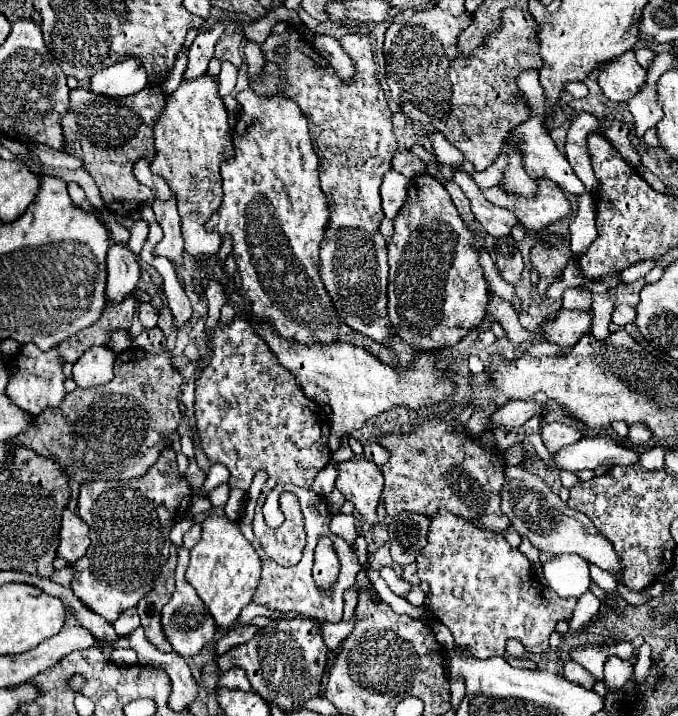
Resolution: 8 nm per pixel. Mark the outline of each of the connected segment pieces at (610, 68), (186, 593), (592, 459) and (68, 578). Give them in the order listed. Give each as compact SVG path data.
M633 49L599 65L597 83L611 101L627 101L645 83L645 69L637 63Z
M181 547L179 549L179 563L177 563L177 569L175 569L175 593L173 593L171 601L165 605L163 629L165 629L165 635L169 637L169 641L173 645L173 651L177 651L183 657L193 657L213 639L215 621L213 621L211 613L207 611L207 607L203 605L203 601L197 597L195 589L185 579L187 563L189 563L189 551L185 547Z
M537 433L531 435L531 443L537 449L537 455L543 459L547 469L577 473L583 469L597 469L599 465L635 465L639 455L633 449L625 449L619 441L609 439L607 435L589 435L581 441L563 447L557 453L549 453L541 445Z
M67 565L65 569L55 571L55 573L53 573L53 577L51 577L51 581L59 583L59 585L63 585L63 587L69 587L69 585L71 585L71 581L73 581L73 577L75 577L73 565Z

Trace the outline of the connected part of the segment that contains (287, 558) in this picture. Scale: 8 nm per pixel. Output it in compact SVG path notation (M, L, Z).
M237 315L231 325L217 323L211 331L205 331L207 337L211 337L211 361L197 373L195 379L195 423L197 423L197 435L199 435L199 447L209 457L211 463L223 463L231 471L229 485L247 491L251 485L251 479L255 473L265 471L267 483L264 484L259 496L255 519L253 519L253 531L255 537L261 541L263 551L279 565L291 567L301 561L301 551L306 545L306 534L304 531L304 518L301 517L301 509L297 503L297 497L293 493L283 493L279 503L281 511L285 515L285 521L281 527L273 529L267 527L261 508L265 503L267 494L275 485L294 483L297 487L309 489L313 485L315 475L331 461L331 453L327 449L327 435L329 435L329 419L327 415L305 397L301 385L297 383L297 377L279 365L277 355L269 349L269 345L253 331L251 323Z

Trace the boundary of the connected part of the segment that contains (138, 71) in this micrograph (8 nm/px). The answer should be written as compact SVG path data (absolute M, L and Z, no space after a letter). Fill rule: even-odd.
M127 57L117 65L103 69L91 77L89 89L97 95L127 97L141 91L147 85L147 73L135 57Z

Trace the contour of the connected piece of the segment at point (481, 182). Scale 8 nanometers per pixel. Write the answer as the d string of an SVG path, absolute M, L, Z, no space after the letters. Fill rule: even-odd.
M501 151L499 157L493 161L493 165L487 167L485 171L481 171L481 173L475 173L473 179L477 181L477 185L481 189L489 189L489 187L497 185L503 179L503 173L507 169L507 163L509 163L509 155L505 155L505 151Z

